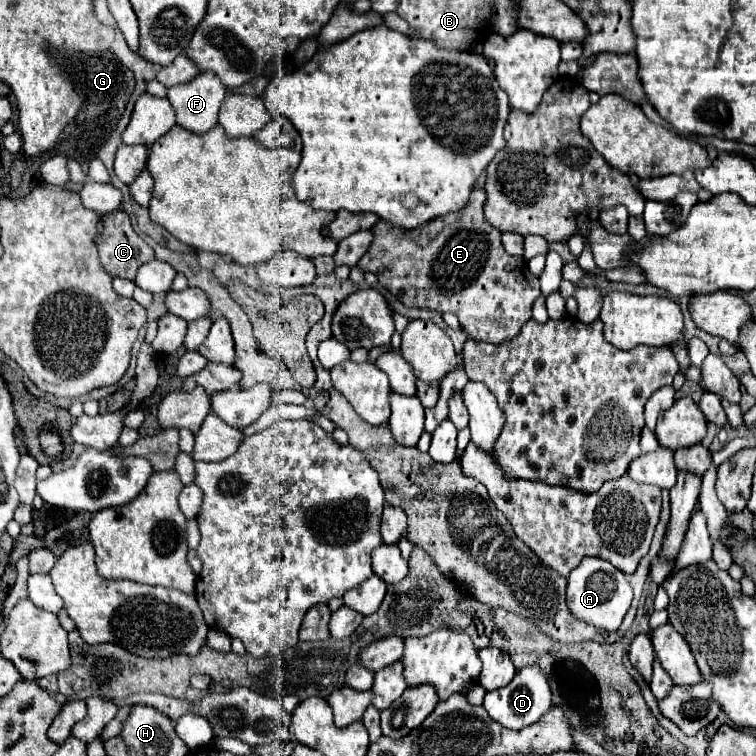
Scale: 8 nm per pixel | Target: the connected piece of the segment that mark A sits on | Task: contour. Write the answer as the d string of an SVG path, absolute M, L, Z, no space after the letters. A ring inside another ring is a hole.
M584 558L568 576L566 604L570 614L604 632L616 632L622 626L630 602L632 602L632 586L626 574L610 566L610 562L602 562L600 558Z

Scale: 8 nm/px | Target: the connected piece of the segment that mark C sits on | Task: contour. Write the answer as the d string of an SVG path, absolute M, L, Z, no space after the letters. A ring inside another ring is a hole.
M116 210L116 212L100 216L96 244L98 244L98 252L100 252L100 258L102 258L102 264L104 264L104 268L106 268L106 272L110 276L134 280L136 278L136 270L142 264L154 260L154 250L134 232L134 228L130 224L130 218L128 218L128 214L124 210Z

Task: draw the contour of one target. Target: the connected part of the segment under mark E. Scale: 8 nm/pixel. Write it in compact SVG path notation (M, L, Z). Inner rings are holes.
M474 190L466 210L458 214L446 214L428 222L426 226L418 226L418 230L402 230L398 226L390 226L388 222L376 222L372 226L372 244L368 252L360 258L360 272L372 272L378 276L378 282L390 290L404 306L410 308L428 308L434 312L454 312L460 320L460 328L474 340L502 344L510 342L522 326L530 320L530 306L534 298L538 298L538 278L530 274L524 260L512 258L500 240L500 232L490 226L484 218L484 202L486 194L482 190Z

